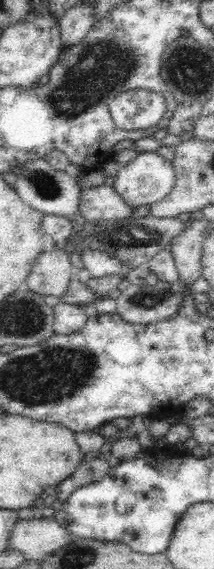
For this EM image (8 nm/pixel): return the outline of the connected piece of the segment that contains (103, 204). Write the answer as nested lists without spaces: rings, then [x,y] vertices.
[[[102,184],[81,191],[77,210],[86,223],[96,223],[128,218],[134,208],[124,203],[112,186]]]

